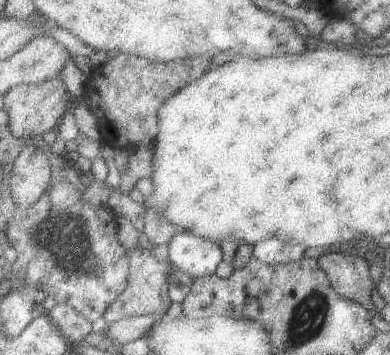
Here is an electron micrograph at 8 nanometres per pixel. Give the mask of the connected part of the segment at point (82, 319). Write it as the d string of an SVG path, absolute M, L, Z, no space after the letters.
M57 304L50 310L50 317L64 332L65 336L83 339L93 333L95 326L81 310L68 304Z

